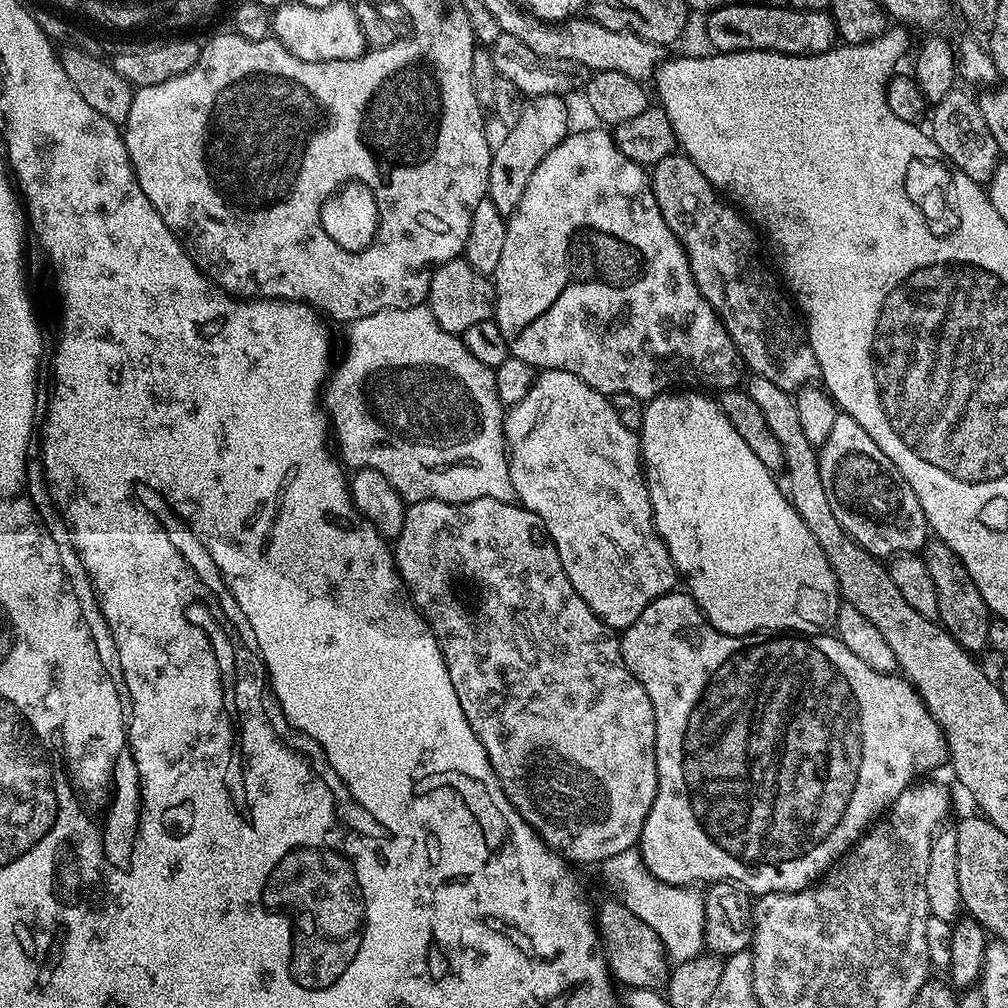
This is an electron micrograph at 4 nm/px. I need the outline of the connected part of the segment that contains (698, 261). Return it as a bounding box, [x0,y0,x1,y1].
[650,154,820,394]

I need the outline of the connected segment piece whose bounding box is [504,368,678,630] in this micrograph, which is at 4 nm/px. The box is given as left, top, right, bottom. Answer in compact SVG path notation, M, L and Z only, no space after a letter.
M549 368L541 371L533 379L532 388L526 394L526 398L522 398L522 402L511 405L507 409L504 418L504 439L507 451L510 453L508 469L515 499L539 518L543 531L552 541L552 545L556 547L556 553L562 562L562 570L566 574L566 578L570 578L570 586L574 586L574 590L580 595L582 602L586 602L586 606L590 606L590 610L594 610L596 617L602 620L606 627L623 630L635 622L638 614L642 614L642 610L646 610L646 606L650 606L650 602L654 602L659 596L665 596L667 592L671 592L677 587L678 573L668 553L668 547L665 546L657 534L656 528L652 525L652 503L648 493L644 462L640 455L639 435L633 429L631 432L624 425L623 418L616 413L616 408L611 403L615 404L605 393L594 390L582 378L557 368Z

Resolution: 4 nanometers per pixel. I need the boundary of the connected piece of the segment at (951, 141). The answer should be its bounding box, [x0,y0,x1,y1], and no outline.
[931,90,1002,186]

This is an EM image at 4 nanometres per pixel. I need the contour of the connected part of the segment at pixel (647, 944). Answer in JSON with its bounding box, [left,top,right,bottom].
[596,901,670,988]

